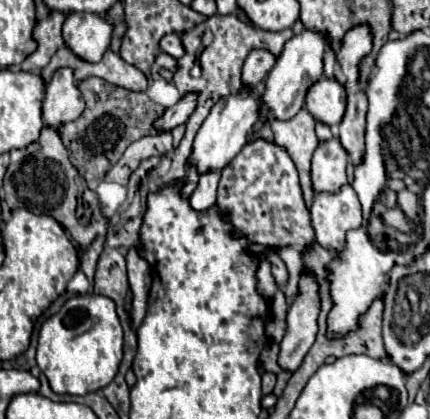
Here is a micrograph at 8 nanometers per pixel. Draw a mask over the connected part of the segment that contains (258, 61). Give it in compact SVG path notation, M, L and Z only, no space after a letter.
M256 48L248 54L242 70L242 82L246 88L256 88L266 78L266 74L272 70L276 62L276 56L264 48Z

